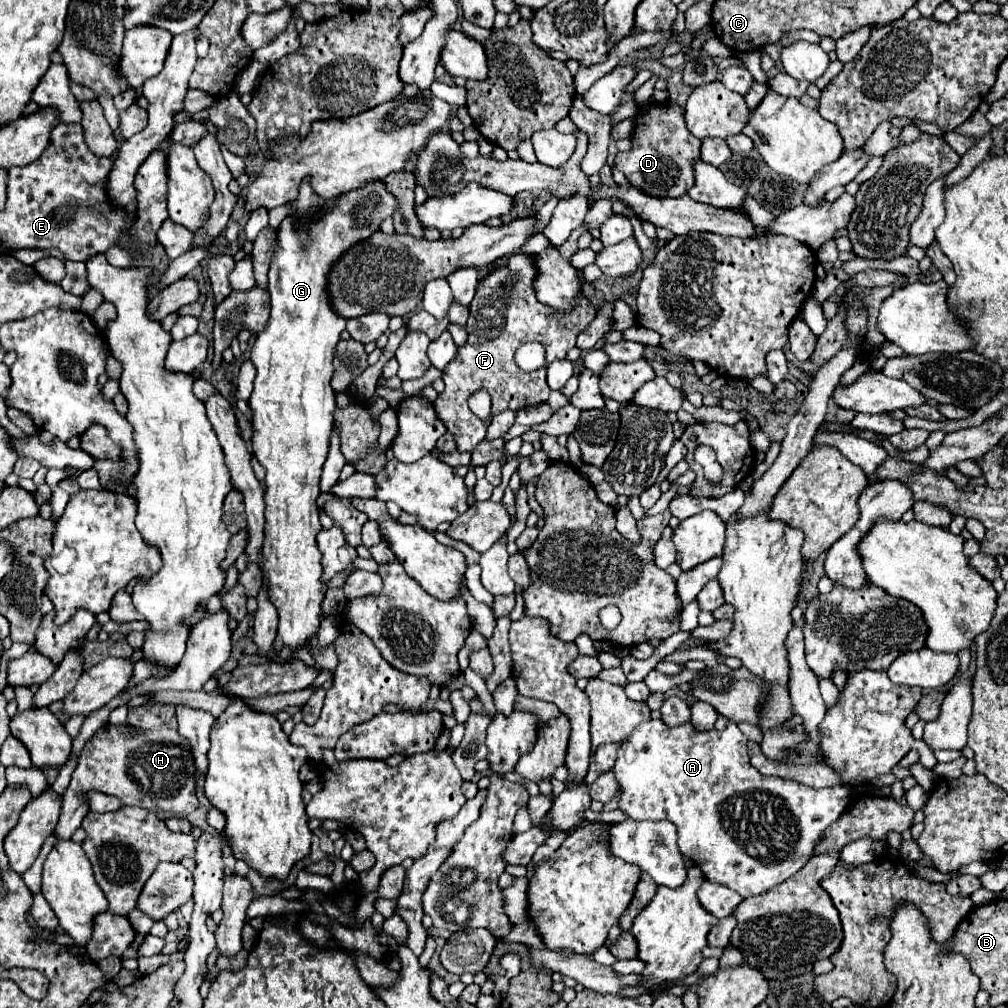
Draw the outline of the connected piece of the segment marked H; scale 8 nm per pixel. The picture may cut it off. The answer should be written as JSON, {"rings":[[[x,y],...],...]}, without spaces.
{"rings":[[[147,702],[137,708],[129,708],[129,724],[139,728],[137,736],[129,736],[123,730],[105,724],[83,746],[71,784],[63,794],[63,810],[55,828],[57,842],[71,840],[73,832],[81,826],[89,812],[83,794],[89,790],[117,796],[125,806],[141,806],[153,812],[165,810],[179,818],[191,814],[199,806],[193,782],[195,764],[189,742],[185,742],[177,732],[175,706]]]}

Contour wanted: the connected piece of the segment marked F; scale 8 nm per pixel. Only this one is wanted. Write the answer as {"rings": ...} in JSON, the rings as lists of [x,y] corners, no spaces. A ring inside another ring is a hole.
{"rings":[[[511,254],[507,256],[505,266],[493,268],[477,284],[477,294],[469,306],[471,316],[467,322],[467,344],[457,352],[457,358],[445,366],[445,390],[433,402],[437,416],[455,436],[457,450],[461,452],[471,452],[477,442],[485,438],[489,426],[489,418],[481,420],[469,410],[467,400],[473,392],[483,388],[491,394],[493,416],[503,410],[519,410],[547,402],[551,392],[547,384],[547,366],[555,360],[563,360],[567,350],[575,346],[579,332],[583,332],[595,320],[595,316],[587,316],[589,312],[585,312],[585,316],[577,316],[577,312],[559,314],[545,308],[541,302],[537,302],[537,294],[533,294],[533,278],[537,278],[533,254]],[[527,342],[539,342],[547,350],[545,366],[533,372],[523,372],[515,364],[517,348]]]}

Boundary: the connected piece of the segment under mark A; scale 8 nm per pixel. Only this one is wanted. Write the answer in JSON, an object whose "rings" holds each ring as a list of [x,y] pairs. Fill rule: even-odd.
{"rings":[[[651,719],[633,732],[633,738],[621,744],[613,768],[621,786],[619,808],[633,820],[671,820],[677,826],[677,844],[683,856],[695,862],[707,880],[721,882],[743,898],[763,894],[797,874],[813,856],[813,846],[823,830],[849,806],[849,786],[811,788],[795,780],[761,774],[749,764],[747,738],[735,722],[729,722],[723,732],[699,732],[691,722],[681,726],[663,724],[661,719]]]}

